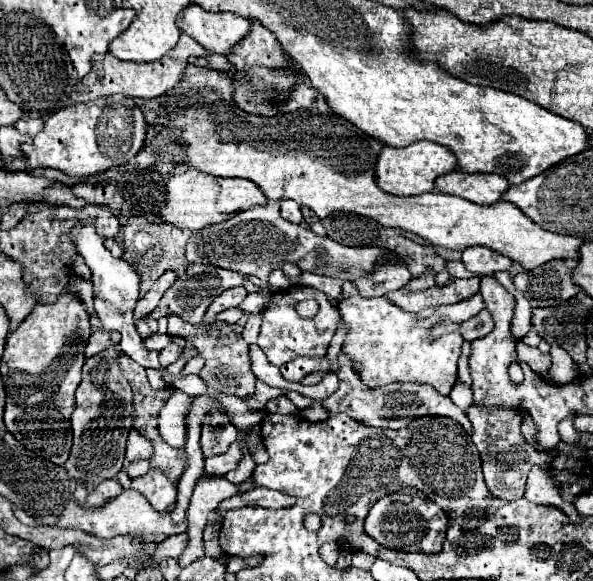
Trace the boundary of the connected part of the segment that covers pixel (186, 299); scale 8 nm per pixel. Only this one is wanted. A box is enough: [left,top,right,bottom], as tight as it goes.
[151,264,247,324]

